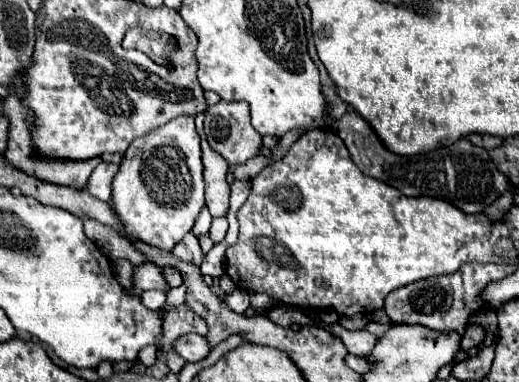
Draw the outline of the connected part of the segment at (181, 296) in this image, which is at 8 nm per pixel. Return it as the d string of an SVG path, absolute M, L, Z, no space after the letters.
M185 285L181 287L175 287L167 293L167 309L173 309L173 307L179 307L185 303Z

